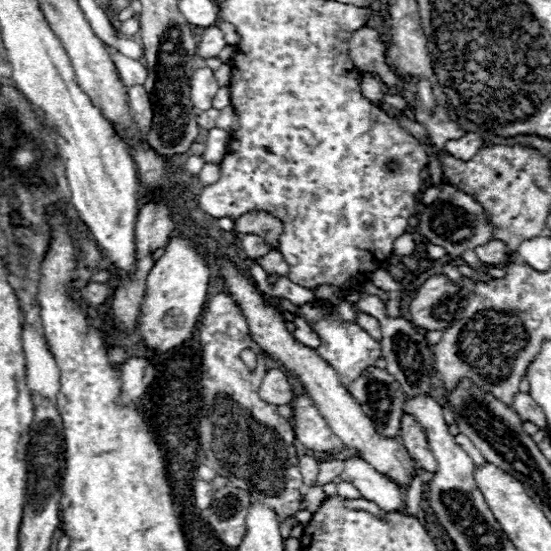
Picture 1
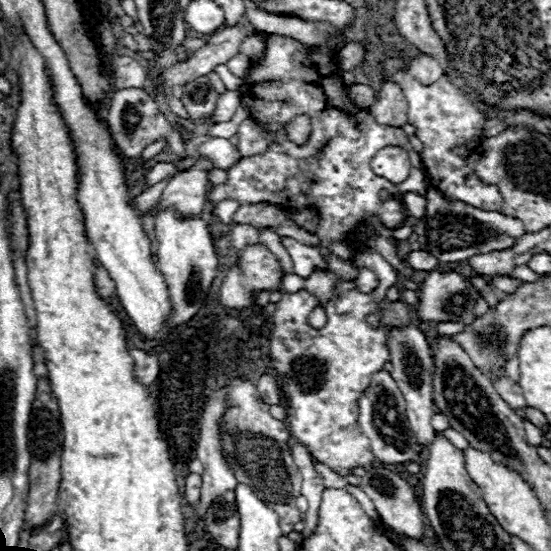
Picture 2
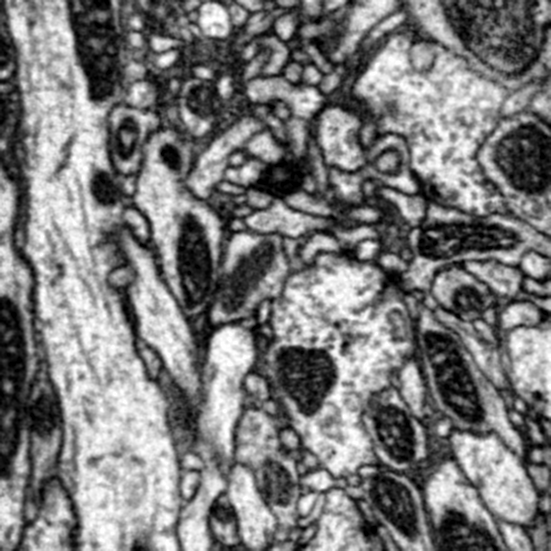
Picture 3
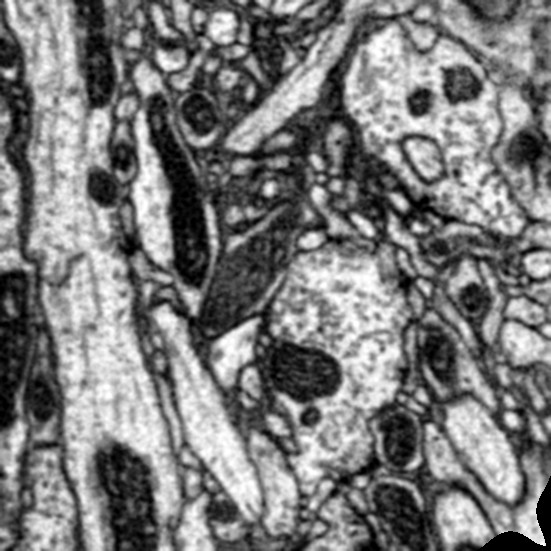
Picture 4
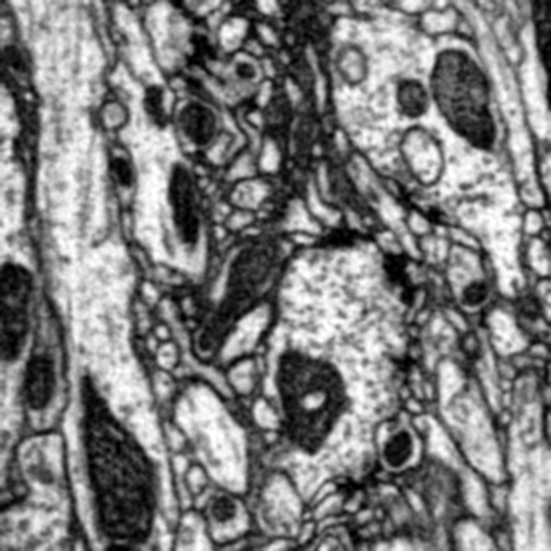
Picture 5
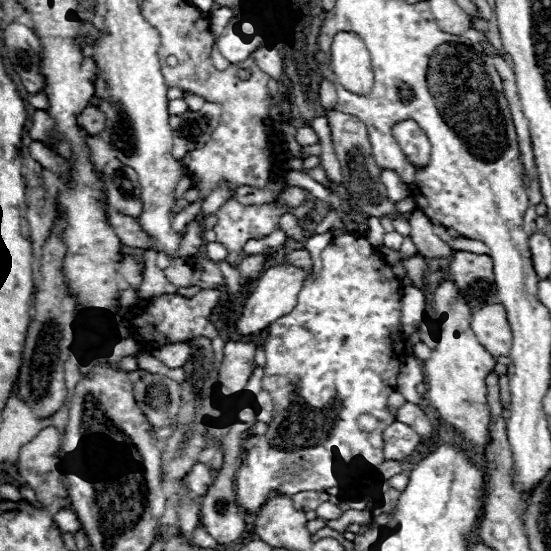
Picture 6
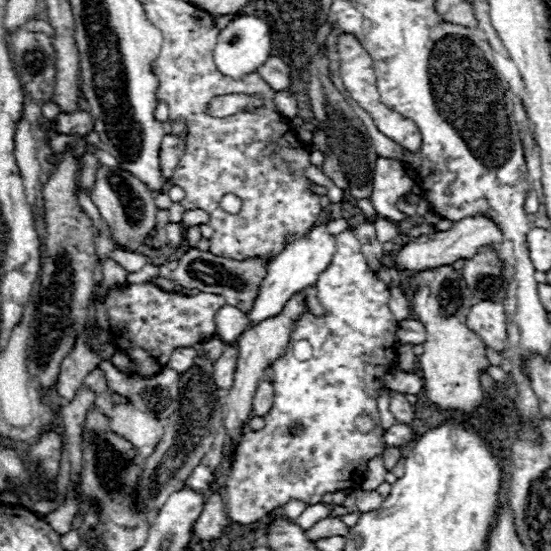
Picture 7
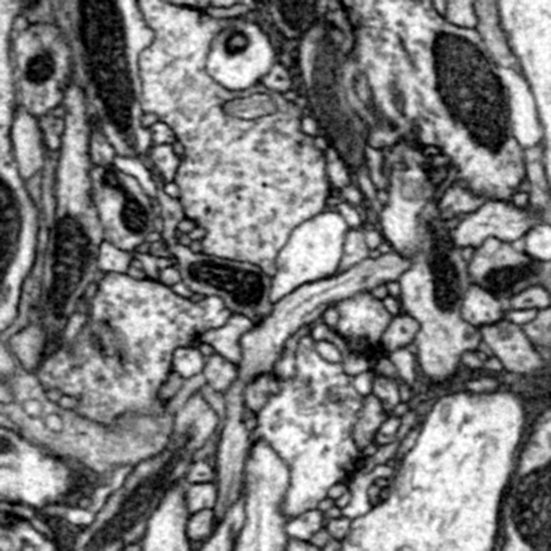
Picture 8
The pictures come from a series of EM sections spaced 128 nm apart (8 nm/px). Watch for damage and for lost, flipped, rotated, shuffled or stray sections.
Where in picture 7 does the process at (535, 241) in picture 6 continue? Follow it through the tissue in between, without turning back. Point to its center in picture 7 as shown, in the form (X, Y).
(542, 242)

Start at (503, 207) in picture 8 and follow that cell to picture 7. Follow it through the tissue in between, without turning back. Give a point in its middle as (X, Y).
(432, 251)

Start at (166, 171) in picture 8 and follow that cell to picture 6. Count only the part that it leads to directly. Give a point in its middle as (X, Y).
(193, 129)

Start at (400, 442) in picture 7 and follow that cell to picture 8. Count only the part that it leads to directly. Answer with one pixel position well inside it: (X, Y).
(387, 433)

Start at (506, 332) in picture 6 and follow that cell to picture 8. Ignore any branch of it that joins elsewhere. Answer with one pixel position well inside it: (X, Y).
(479, 309)

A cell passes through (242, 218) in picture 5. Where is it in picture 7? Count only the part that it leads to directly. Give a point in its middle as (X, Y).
(256, 155)

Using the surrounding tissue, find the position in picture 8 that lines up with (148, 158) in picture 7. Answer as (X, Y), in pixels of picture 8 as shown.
(148, 158)

